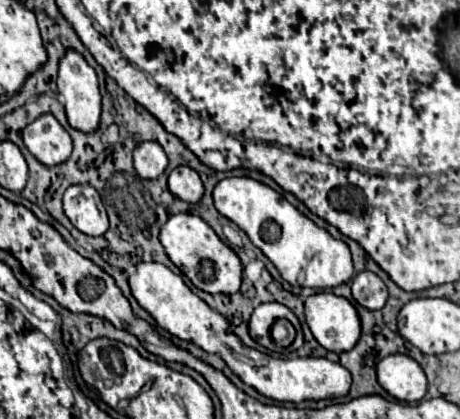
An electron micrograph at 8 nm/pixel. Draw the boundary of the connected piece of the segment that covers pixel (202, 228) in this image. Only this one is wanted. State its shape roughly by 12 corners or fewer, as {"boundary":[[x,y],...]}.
{"boundary":[[192,213],[170,215],[160,243],[206,293],[236,293],[238,255]]}

